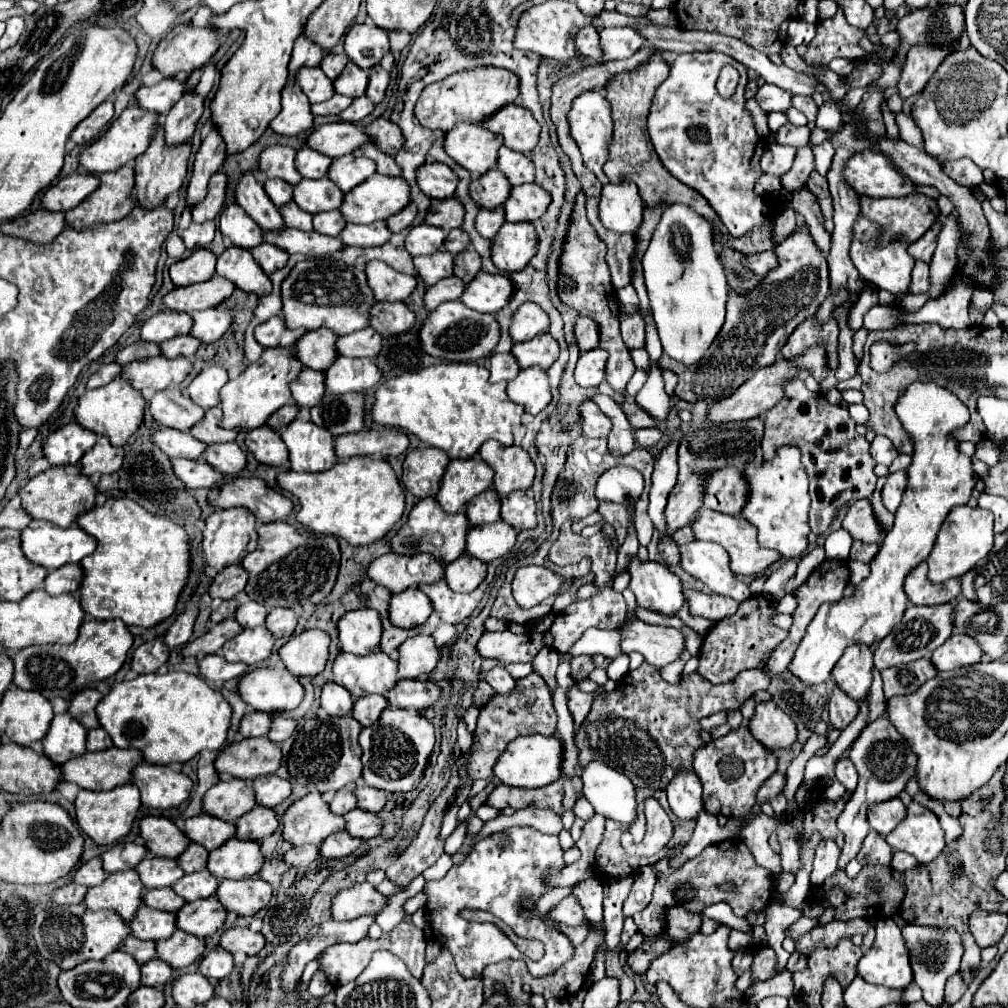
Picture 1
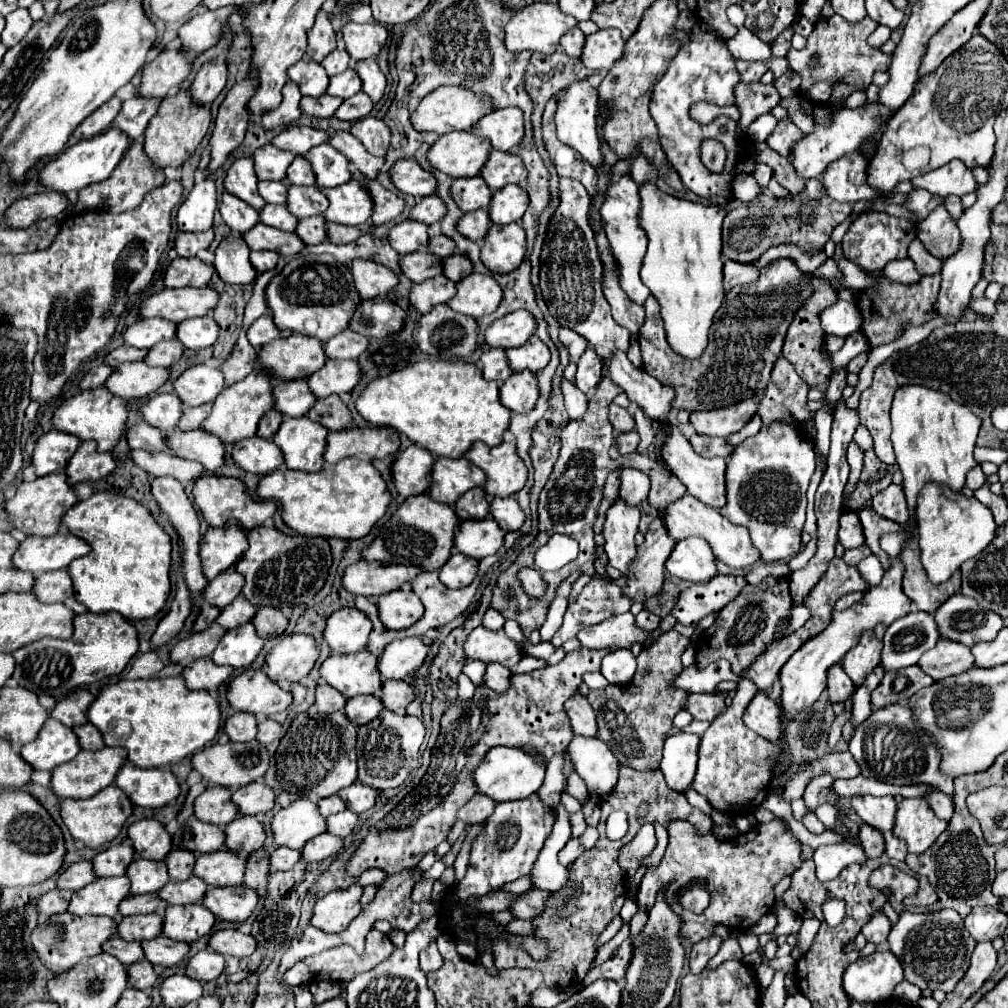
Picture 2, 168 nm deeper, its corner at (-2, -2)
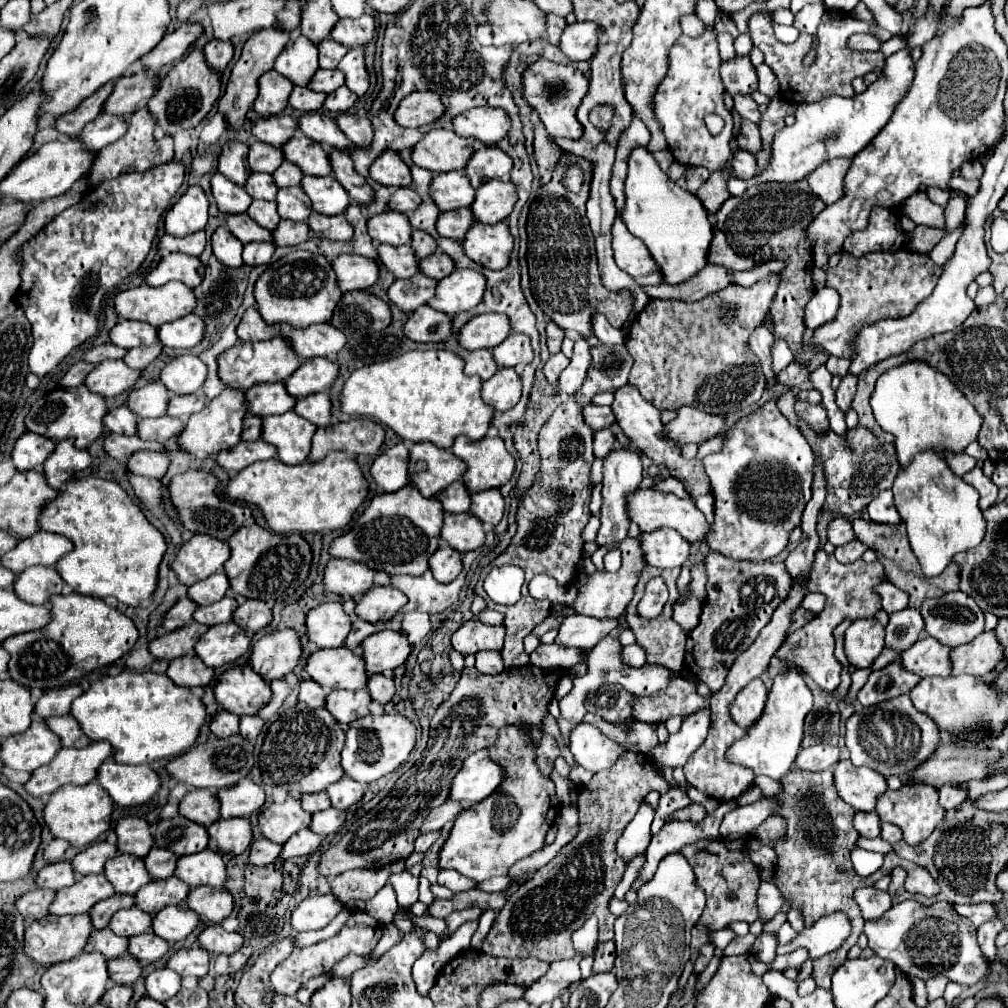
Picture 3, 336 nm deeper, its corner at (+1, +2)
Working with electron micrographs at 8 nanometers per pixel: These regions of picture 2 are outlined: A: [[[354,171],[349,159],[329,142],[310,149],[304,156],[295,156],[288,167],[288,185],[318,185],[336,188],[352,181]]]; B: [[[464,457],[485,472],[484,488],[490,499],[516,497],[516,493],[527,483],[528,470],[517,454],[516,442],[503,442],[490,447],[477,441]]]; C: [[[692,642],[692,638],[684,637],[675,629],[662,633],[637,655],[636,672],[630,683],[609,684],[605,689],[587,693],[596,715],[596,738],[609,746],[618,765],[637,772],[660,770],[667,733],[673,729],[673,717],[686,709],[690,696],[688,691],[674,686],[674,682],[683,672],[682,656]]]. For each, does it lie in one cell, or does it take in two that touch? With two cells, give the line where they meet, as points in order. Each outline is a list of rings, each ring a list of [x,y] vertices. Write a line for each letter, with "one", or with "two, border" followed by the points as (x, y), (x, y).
A: two, border (303, 156), (310, 162), (316, 183)
B: one
C: one

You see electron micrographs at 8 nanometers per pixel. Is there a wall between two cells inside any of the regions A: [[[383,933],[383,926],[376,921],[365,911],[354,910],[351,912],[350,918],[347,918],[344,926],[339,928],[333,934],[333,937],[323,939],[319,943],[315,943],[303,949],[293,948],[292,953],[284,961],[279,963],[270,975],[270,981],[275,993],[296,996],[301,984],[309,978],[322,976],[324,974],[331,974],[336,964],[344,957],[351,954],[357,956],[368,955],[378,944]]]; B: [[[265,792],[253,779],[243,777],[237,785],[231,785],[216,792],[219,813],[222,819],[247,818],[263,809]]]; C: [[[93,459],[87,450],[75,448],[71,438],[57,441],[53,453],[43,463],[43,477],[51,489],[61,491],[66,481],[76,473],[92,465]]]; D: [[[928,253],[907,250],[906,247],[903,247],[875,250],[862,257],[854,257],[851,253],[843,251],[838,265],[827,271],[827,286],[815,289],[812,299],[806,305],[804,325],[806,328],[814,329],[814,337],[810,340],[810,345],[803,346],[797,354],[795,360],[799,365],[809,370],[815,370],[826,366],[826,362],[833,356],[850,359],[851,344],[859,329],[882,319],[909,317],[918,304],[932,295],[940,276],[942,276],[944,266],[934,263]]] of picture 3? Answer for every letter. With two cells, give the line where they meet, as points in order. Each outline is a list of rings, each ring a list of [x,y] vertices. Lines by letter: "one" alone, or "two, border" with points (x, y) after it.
A: one
B: one
C: one
D: two, border (827, 286), (831, 287), (838, 294), (838, 306), (834, 314), (815, 330)

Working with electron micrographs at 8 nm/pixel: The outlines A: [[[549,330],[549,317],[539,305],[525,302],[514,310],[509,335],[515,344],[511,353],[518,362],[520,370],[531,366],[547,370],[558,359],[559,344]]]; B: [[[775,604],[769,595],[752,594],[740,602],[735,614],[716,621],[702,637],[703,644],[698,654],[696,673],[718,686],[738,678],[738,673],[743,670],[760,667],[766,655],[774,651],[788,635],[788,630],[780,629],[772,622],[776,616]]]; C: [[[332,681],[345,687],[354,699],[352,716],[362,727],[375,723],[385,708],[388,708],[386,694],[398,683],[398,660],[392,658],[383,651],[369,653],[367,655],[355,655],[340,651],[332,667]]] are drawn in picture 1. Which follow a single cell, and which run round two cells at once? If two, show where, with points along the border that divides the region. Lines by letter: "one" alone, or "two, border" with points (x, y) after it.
A: two, border (548, 331), (531, 337), (514, 343)
B: one
C: two, border (385, 696), (371, 693), (354, 700)

